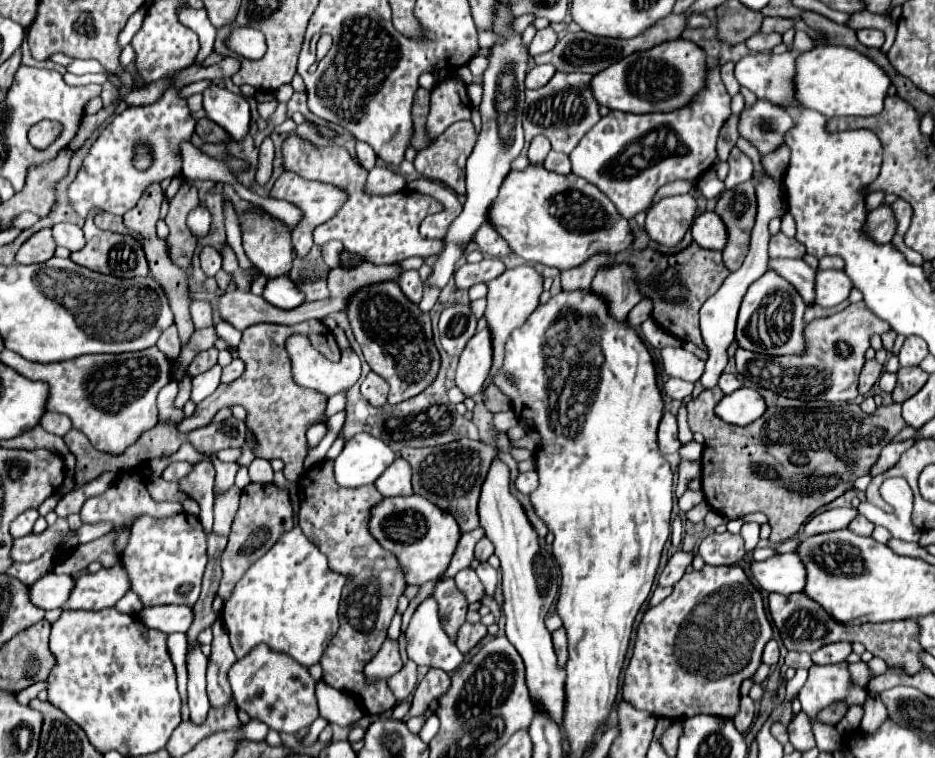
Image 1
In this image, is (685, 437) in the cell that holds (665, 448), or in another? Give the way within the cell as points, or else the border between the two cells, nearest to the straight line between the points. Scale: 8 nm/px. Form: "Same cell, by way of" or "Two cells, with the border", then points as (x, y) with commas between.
Two cells, with the border (676, 413), (677, 425), (679, 428), (679, 441), (681, 445)

